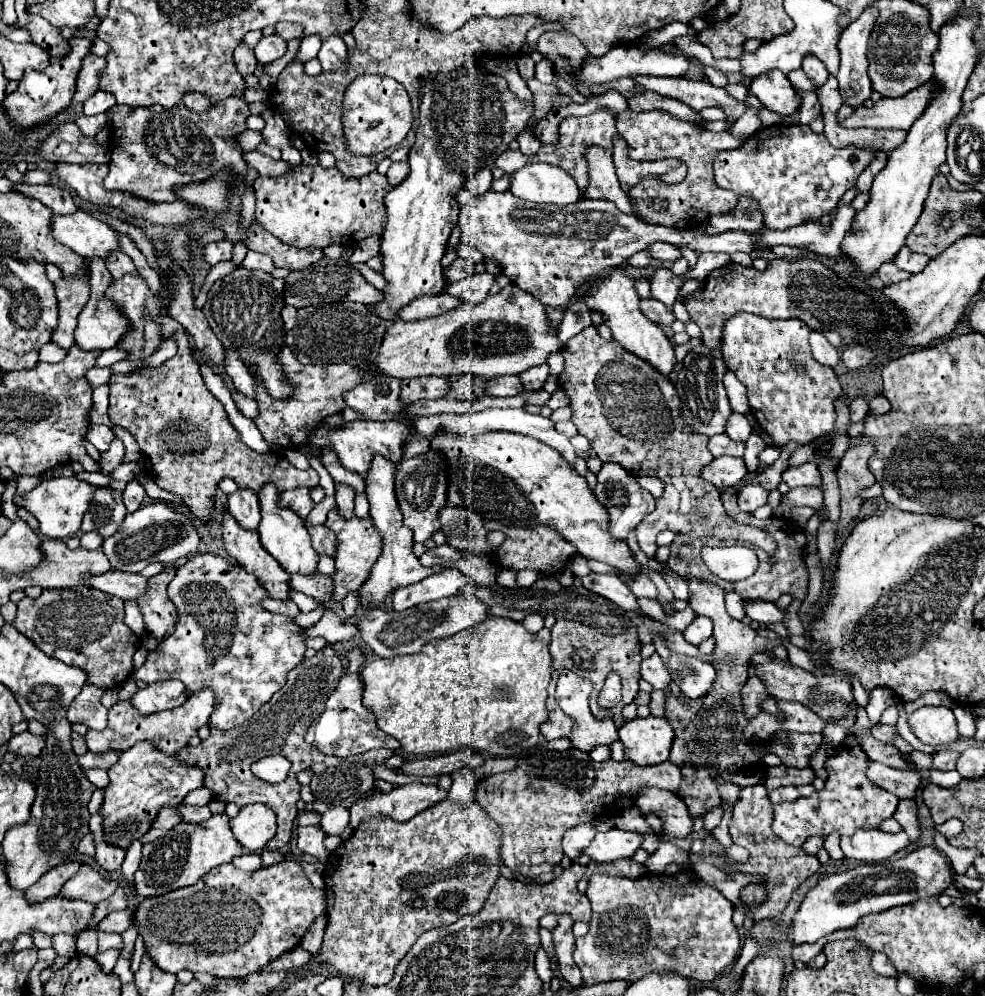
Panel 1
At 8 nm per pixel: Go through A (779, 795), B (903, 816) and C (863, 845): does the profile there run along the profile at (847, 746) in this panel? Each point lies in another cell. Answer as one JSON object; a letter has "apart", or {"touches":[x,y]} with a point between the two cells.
{"A":{"touches":[786,801]},"B":{"touches":[896,808]},"C":{"touches":[858,828]}}

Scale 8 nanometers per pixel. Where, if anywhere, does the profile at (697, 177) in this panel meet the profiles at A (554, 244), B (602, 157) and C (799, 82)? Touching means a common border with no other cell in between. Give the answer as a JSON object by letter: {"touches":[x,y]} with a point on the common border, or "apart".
{"A":{"touches":[667,226]},"B":{"touches":[633,203]},"C":"apart"}

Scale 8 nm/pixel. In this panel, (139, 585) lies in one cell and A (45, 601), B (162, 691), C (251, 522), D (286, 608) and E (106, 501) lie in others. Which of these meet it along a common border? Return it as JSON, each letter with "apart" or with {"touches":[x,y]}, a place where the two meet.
{"A":{"touches":[105,592]},"B":"apart","C":"apart","D":"apart","E":"apart"}

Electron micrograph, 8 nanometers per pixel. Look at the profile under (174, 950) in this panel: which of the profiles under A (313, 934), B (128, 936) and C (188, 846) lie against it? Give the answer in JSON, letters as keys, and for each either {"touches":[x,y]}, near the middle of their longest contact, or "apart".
{"A":{"touches":[309,926]},"B":{"touches":[136,928]},"C":{"touches":[186,886]}}

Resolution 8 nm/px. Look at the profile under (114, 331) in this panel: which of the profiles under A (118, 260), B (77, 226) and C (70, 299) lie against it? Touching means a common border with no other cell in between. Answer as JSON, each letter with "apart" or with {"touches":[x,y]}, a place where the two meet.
{"A":{"touches":[107,269]},"B":{"touches":[97,256]},"C":{"touches":[82,308]}}

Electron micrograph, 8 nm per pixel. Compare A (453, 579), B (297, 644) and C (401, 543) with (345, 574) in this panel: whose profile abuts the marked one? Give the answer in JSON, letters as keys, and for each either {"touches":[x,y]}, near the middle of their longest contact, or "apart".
{"A":"apart","B":"apart","C":{"touches":[379,555]}}

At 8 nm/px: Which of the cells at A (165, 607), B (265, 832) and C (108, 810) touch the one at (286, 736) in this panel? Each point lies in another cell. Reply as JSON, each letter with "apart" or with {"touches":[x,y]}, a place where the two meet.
{"A":"apart","B":{"touches":[272,811]},"C":{"touches":[194,765]}}

